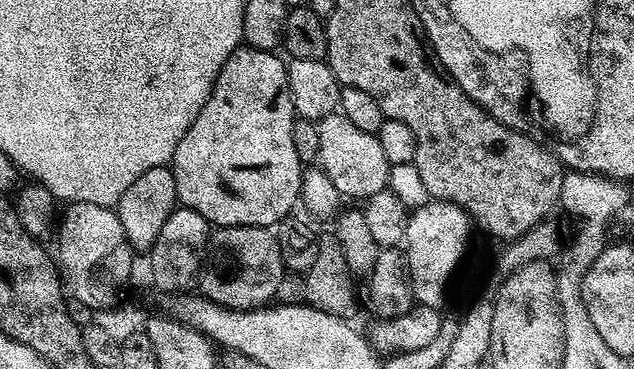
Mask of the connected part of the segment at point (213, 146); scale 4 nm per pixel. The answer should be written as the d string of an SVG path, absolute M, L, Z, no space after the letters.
M239 47L232 55L228 55L228 63L224 63L224 67L220 67L218 78L212 87L212 95L208 99L208 103L204 103L204 107L200 107L200 115L196 115L192 127L188 127L184 139L180 139L180 147L176 147L174 152L172 168L174 170L174 178L176 179L178 205L181 208L191 209L200 215L204 215L204 219L209 221L211 226L265 225L267 227L274 227L287 220L293 214L290 212L293 211L294 204L296 206L299 204L302 196L304 164L302 165L302 157L298 154L298 145L294 142L296 114L290 88L288 87L287 62L285 60L281 61L277 57L278 55L277 52L269 49L251 49L249 47Z

